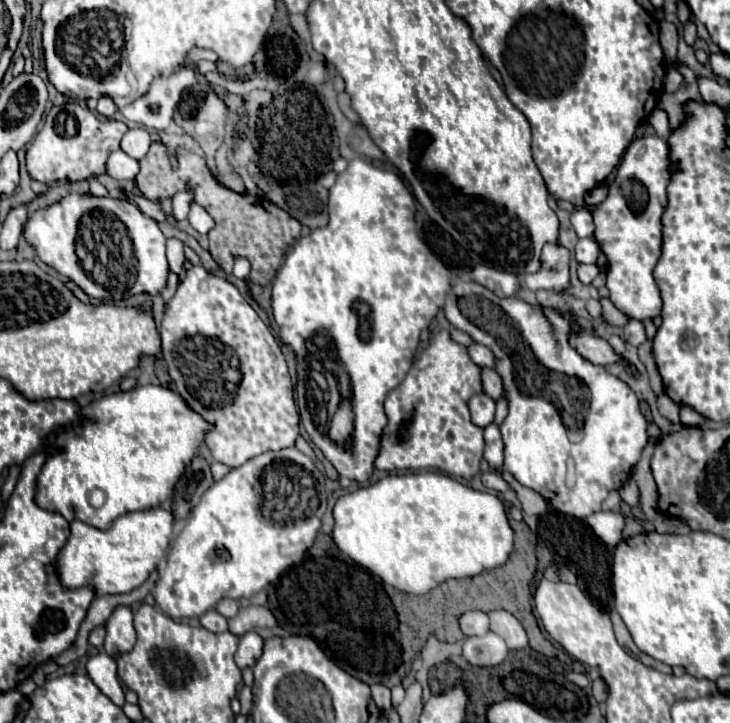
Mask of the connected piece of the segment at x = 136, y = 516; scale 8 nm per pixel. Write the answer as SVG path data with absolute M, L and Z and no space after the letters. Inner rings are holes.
M147 509L117 517L105 531L83 521L71 521L69 529L71 535L57 553L55 563L63 589L91 587L95 595L119 595L139 587L159 565L173 533L173 515L167 509Z

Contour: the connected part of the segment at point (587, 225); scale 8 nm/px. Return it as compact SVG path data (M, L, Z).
M575 209L573 215L571 215L571 223L577 231L579 237L591 237L593 235L593 217L591 217L591 211L587 209Z

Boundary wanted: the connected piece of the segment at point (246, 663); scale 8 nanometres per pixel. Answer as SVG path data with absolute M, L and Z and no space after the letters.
M249 631L243 637L239 637L239 647L237 647L237 653L235 653L237 667L239 669L253 667L255 661L261 657L261 651L263 651L263 639L257 633Z

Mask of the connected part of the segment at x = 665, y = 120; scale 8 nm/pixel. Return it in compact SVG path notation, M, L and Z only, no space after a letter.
M654 109L648 117L649 124L657 131L658 136L668 137L670 133L669 118L666 112L661 109Z

